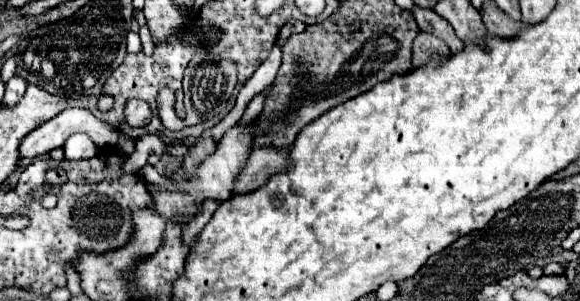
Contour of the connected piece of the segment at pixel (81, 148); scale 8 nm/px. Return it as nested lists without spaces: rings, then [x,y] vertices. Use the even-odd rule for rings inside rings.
[[[72,135],[66,145],[64,145],[64,155],[68,161],[78,161],[78,159],[90,159],[98,153],[98,147],[92,143],[88,135]]]

